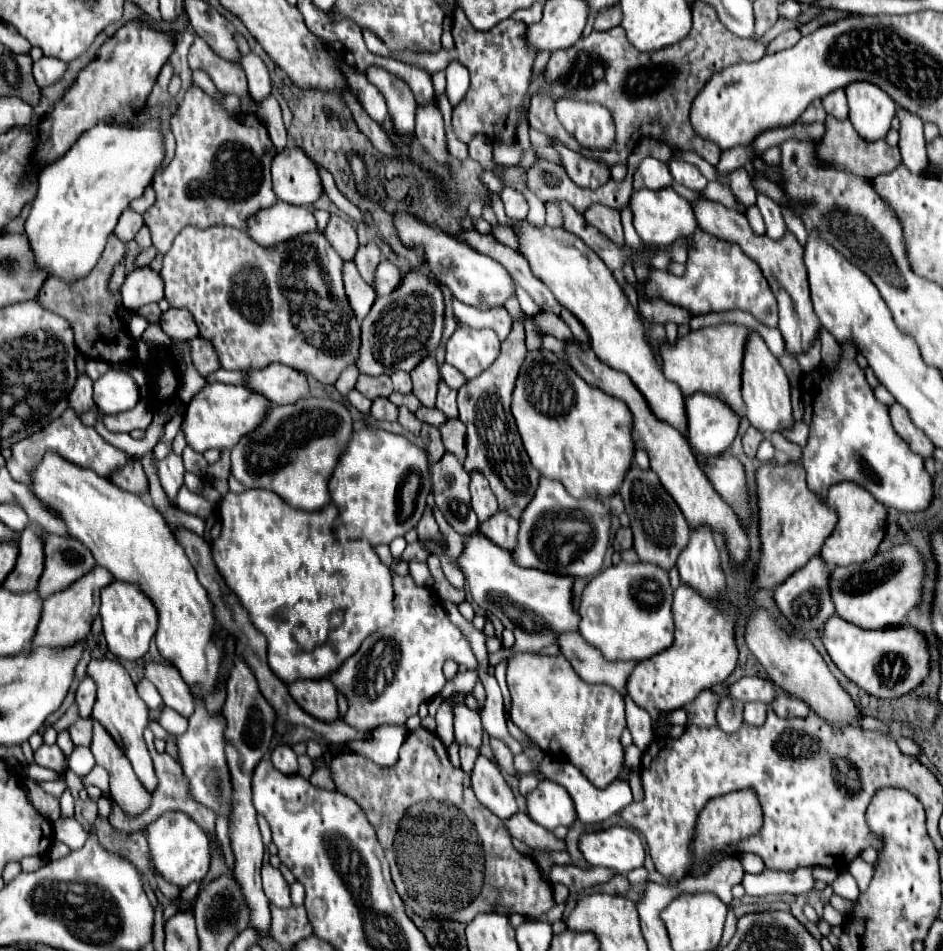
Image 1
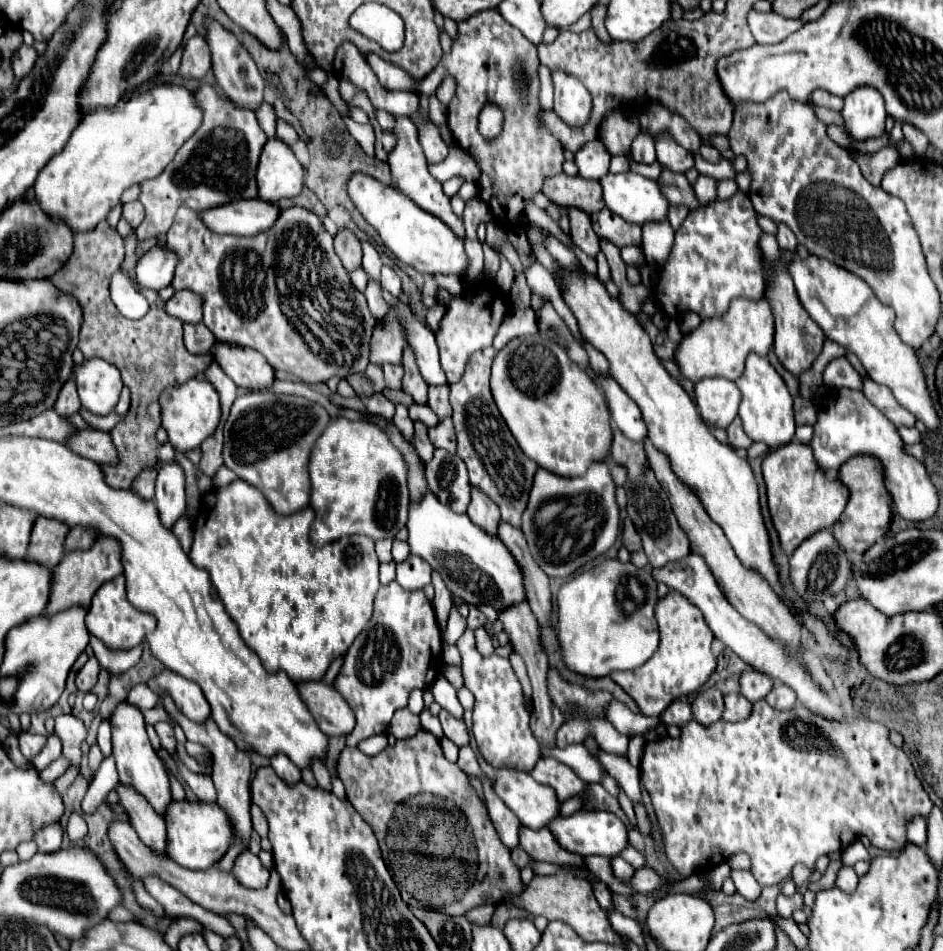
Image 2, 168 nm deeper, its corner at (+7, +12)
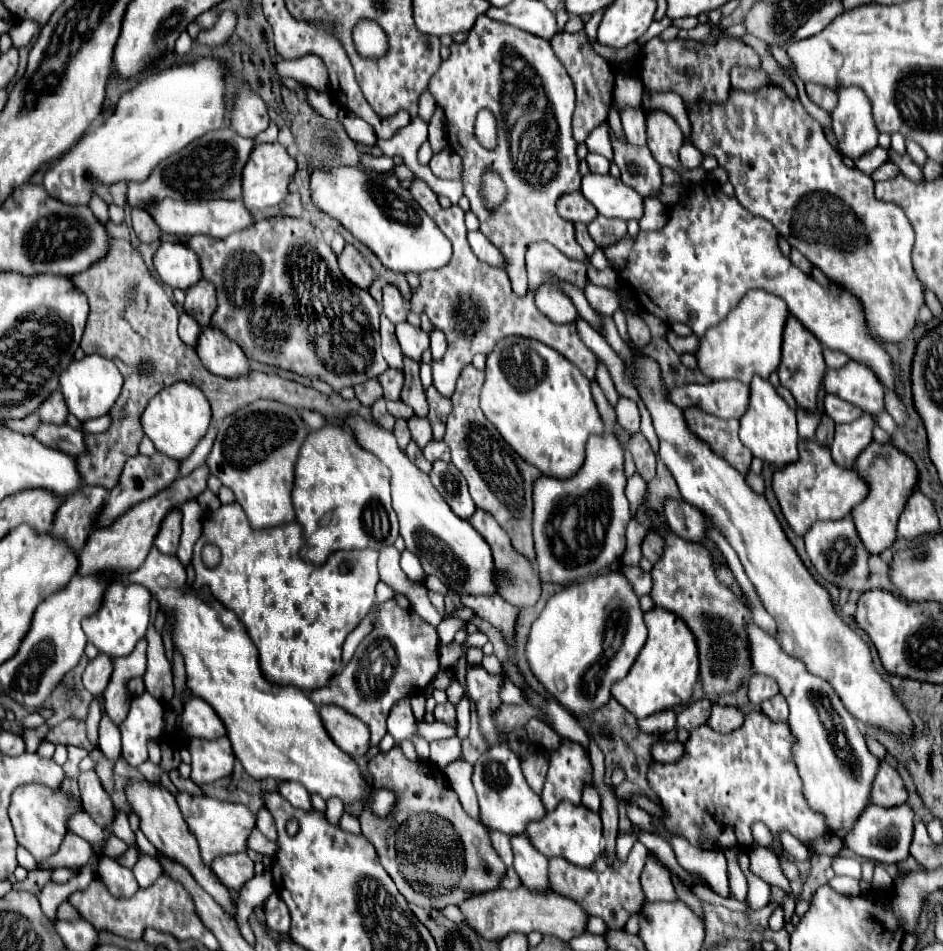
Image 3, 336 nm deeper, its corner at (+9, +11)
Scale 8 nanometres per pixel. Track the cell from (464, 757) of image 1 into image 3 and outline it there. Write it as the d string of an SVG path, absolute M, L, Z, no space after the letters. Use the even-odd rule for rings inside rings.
M445 702L445 704L437 704L435 708L435 720L441 720L441 722L447 722L447 724L455 724L455 706L451 702Z

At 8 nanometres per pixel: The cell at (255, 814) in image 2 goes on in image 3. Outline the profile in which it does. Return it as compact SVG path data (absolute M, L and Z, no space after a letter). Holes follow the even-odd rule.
M261 808L257 814L257 828L269 838L269 840L277 840L277 828L275 828L275 820L269 814L267 808Z

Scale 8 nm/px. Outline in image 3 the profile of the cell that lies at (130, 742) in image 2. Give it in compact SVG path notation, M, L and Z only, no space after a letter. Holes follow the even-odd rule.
M129 780L127 784L127 800L131 802L133 810L139 814L141 818L141 832L147 836L147 840L169 860L185 866L191 876L197 880L197 884L225 910L229 912L233 918L235 918L235 904L229 896L229 888L225 888L217 876L213 876L213 870L209 866L203 864L201 860L201 854L199 854L199 844L195 840L195 836L189 832L179 808L177 808L177 802L173 798L173 794L169 790L165 790L163 786L155 786L151 782L139 782L139 780Z

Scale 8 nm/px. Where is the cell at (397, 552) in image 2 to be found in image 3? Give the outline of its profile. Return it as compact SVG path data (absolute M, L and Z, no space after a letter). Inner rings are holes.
M405 550L405 552L401 554L401 568L403 568L403 572L407 574L407 578L409 578L411 582L425 582L425 578L427 578L427 574L425 574L425 570L421 568L417 556L413 556L409 550Z

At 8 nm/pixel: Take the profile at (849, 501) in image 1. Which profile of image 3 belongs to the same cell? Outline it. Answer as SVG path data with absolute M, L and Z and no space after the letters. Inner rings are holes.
M871 442L861 452L861 456L857 458L857 470L869 484L869 496L857 508L853 508L851 514L865 548L869 548L871 554L881 554L883 550L893 546L897 538L897 520L907 504L907 498L917 488L919 470L905 452L901 452L893 444L877 442Z

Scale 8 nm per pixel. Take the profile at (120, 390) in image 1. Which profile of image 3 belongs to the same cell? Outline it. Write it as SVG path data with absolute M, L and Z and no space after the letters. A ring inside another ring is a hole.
M99 354L85 356L83 360L73 360L59 378L59 392L63 394L67 410L81 422L107 414L113 402L117 400L121 386L123 380L121 380L121 372L117 372L117 366Z

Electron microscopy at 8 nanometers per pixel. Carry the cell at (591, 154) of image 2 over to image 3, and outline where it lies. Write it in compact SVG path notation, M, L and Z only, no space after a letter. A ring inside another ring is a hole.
M587 154L587 164L589 164L589 170L591 170L591 172L609 174L611 162L609 162L605 156L601 156L601 154Z

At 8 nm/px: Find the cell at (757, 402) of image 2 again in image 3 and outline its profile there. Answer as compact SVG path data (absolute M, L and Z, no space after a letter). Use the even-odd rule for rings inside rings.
M757 376L751 382L751 402L749 402L749 410L741 418L739 438L743 446L749 448L755 458L775 468L783 468L799 458L797 456L799 434L797 434L795 410L787 406L787 402L775 392L775 388L767 380L761 380Z

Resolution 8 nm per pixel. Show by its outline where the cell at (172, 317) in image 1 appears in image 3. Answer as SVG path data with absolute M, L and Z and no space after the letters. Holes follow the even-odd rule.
M201 280L193 288L189 288L187 294L185 294L183 310L189 312L203 328L207 328L209 322L211 322L211 316L217 310L215 286L207 280Z

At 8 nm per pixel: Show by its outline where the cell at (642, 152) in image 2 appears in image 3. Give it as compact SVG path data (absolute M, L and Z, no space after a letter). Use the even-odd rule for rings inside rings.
M623 108L621 112L621 126L625 138L631 144L645 144L645 112L641 108Z

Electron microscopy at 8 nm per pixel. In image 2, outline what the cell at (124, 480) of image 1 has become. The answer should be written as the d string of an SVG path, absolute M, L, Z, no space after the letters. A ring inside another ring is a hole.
M79 431L75 439L67 441L67 447L75 453L79 453L85 459L91 459L99 465L117 465L119 455L111 441L109 433L101 431Z

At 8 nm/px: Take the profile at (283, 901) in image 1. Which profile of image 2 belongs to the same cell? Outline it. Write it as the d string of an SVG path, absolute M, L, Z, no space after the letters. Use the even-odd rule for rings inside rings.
M243 851L233 865L233 875L247 889L263 889L269 883L269 869L263 867L257 855L251 851Z

